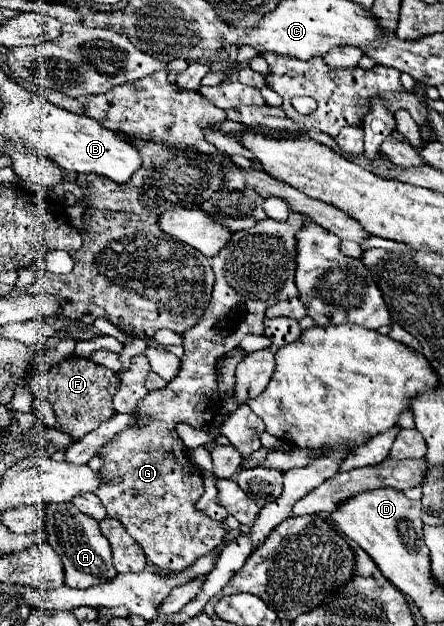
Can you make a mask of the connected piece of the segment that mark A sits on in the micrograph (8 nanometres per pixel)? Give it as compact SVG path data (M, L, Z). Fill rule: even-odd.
M50 503L44 515L44 527L48 531L48 543L60 555L66 571L68 587L90 587L106 581L106 577L114 577L116 569L112 567L112 555L108 541L100 535L96 521L78 511L72 503Z

